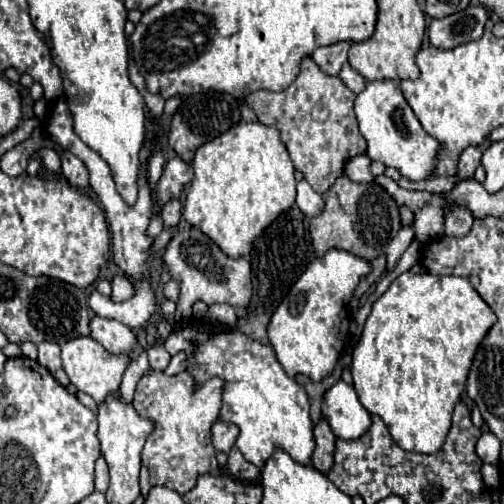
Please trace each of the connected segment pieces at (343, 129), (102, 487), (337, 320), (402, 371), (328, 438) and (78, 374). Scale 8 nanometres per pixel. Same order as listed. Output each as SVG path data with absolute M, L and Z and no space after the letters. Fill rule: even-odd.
M306 56L300 62L300 74L296 76L296 80L282 92L268 92L268 90L256 90L252 94L246 96L246 104L250 108L254 108L258 120L262 124L270 124L276 126L282 134L282 142L286 144L290 158L294 162L294 168L300 170L304 174L304 180L318 192L318 194L326 194L332 186L332 182L336 182L336 178L340 178L344 174L344 166L350 158L366 154L368 144L364 140L364 136L358 130L358 122L352 110L352 102L354 102L356 94L352 90L348 90L348 86L344 86L344 82L340 80L340 76L330 76L324 74L320 70L320 66L316 66L316 62L312 62L310 56ZM324 110L326 120L320 122L320 112Z
M98 458L96 462L96 490L98 492L106 492L108 490L108 466L104 462L104 458Z
M328 250L322 258L316 258L296 280L268 324L268 338L276 358L290 378L296 374L306 374L314 382L320 382L334 370L340 350L348 338L346 306L360 280L370 272L370 260L354 256L346 250Z
M428 272L400 274L372 304L364 332L352 352L352 380L362 406L378 414L394 442L408 452L434 454L442 448L452 424L452 412L465 390L468 370L480 340L496 322L496 314L480 298L474 286L460 276L432 276Z
M322 418L314 426L314 440L316 440L316 448L314 448L314 454L312 454L312 466L326 474L330 470L330 466L332 466L334 440L336 440L326 418Z
M74 338L70 342L66 342L62 346L62 368L64 372L68 374L70 382L80 390L80 392L86 392L90 394L98 404L104 402L104 398L110 394L110 392L116 392L118 386L120 386L120 380L122 380L122 374L128 366L130 358L128 356L114 356L114 354L108 354L104 350L102 344L98 344L94 338Z

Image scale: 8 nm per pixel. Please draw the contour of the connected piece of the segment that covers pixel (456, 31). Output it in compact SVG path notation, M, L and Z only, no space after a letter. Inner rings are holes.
M468 6L462 12L450 14L446 18L436 18L428 28L430 44L438 48L454 48L478 40L484 32L486 20L488 14L484 6Z

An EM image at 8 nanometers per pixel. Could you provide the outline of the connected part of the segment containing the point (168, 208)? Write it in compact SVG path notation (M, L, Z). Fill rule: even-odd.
M172 198L164 204L162 208L162 218L164 218L164 226L176 226L178 220L182 216L182 204L178 198Z

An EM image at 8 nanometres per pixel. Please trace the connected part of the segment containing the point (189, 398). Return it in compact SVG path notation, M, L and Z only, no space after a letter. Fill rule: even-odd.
M152 370L148 376L138 380L132 404L140 416L156 422L156 428L142 450L142 462L150 472L150 486L164 486L182 496L196 486L196 478L200 478L200 474L222 474L210 440L210 428L218 420L222 406L220 392L220 378L212 378L200 390L194 390L194 380L188 372L164 376L162 372Z

